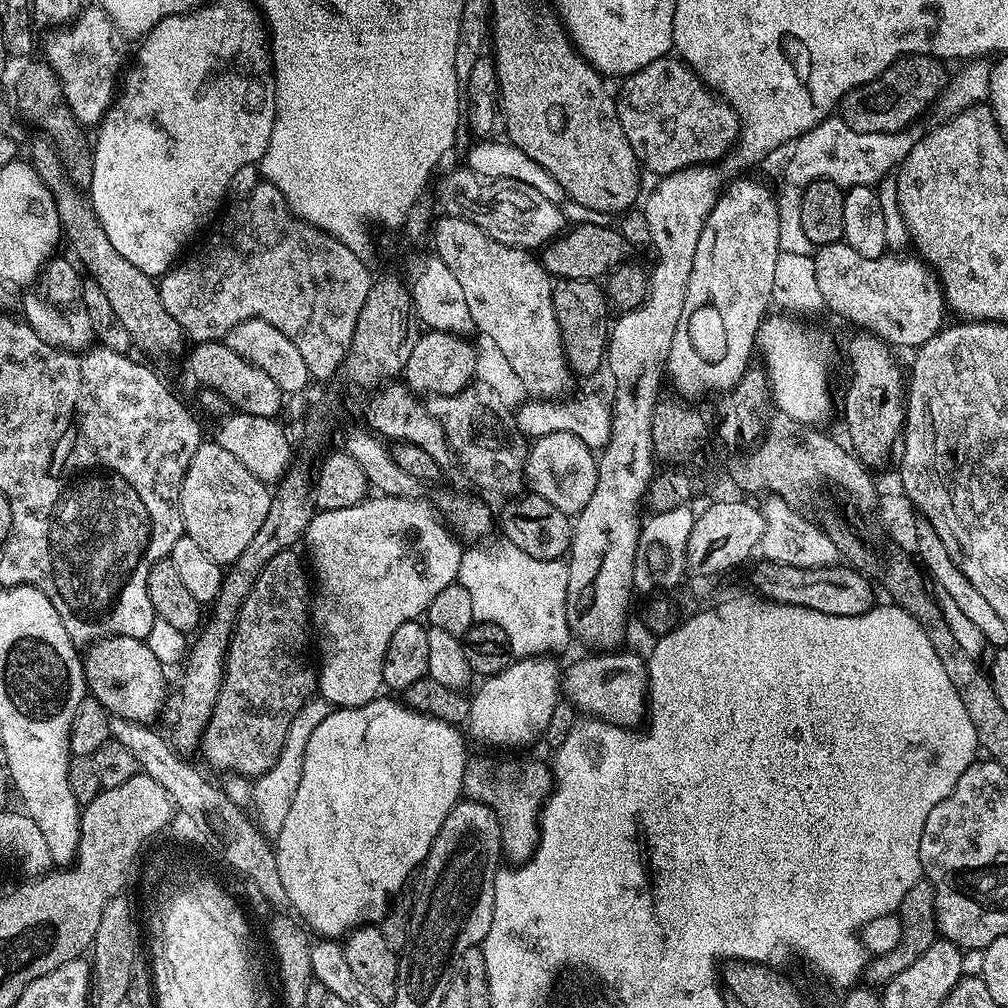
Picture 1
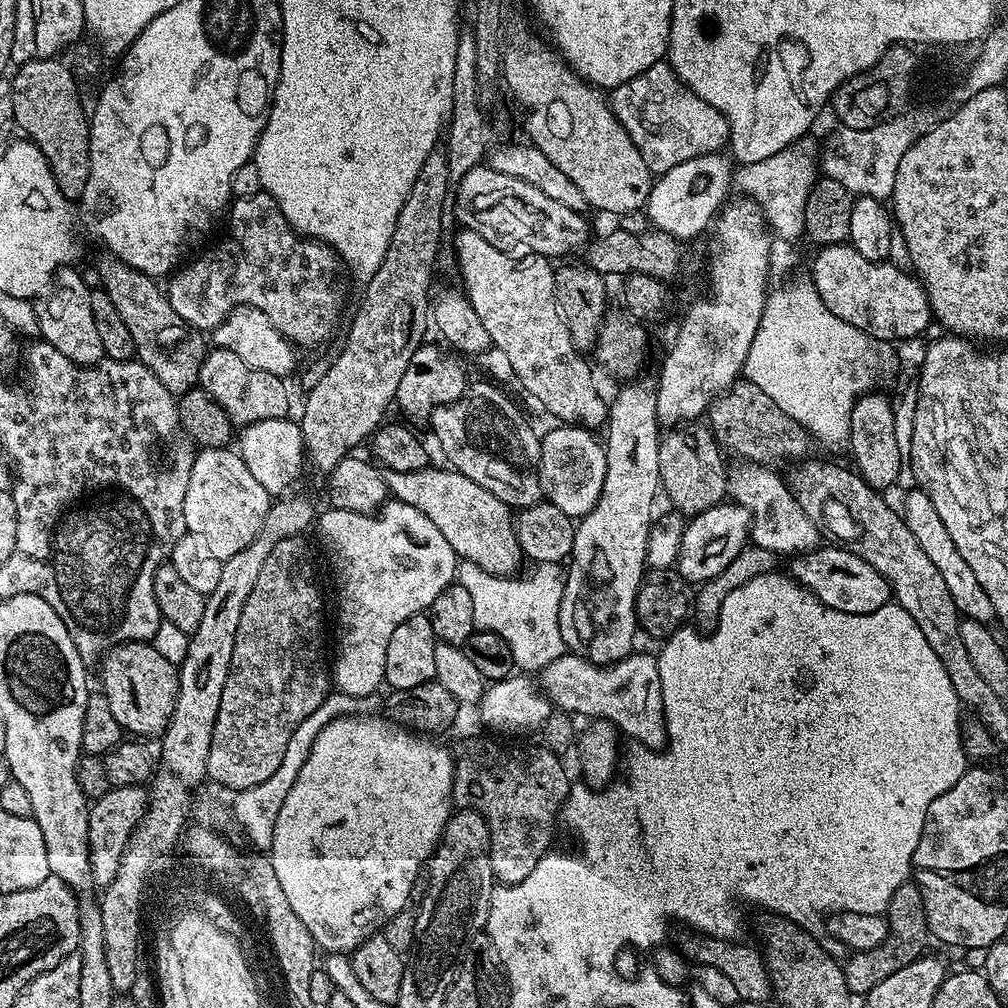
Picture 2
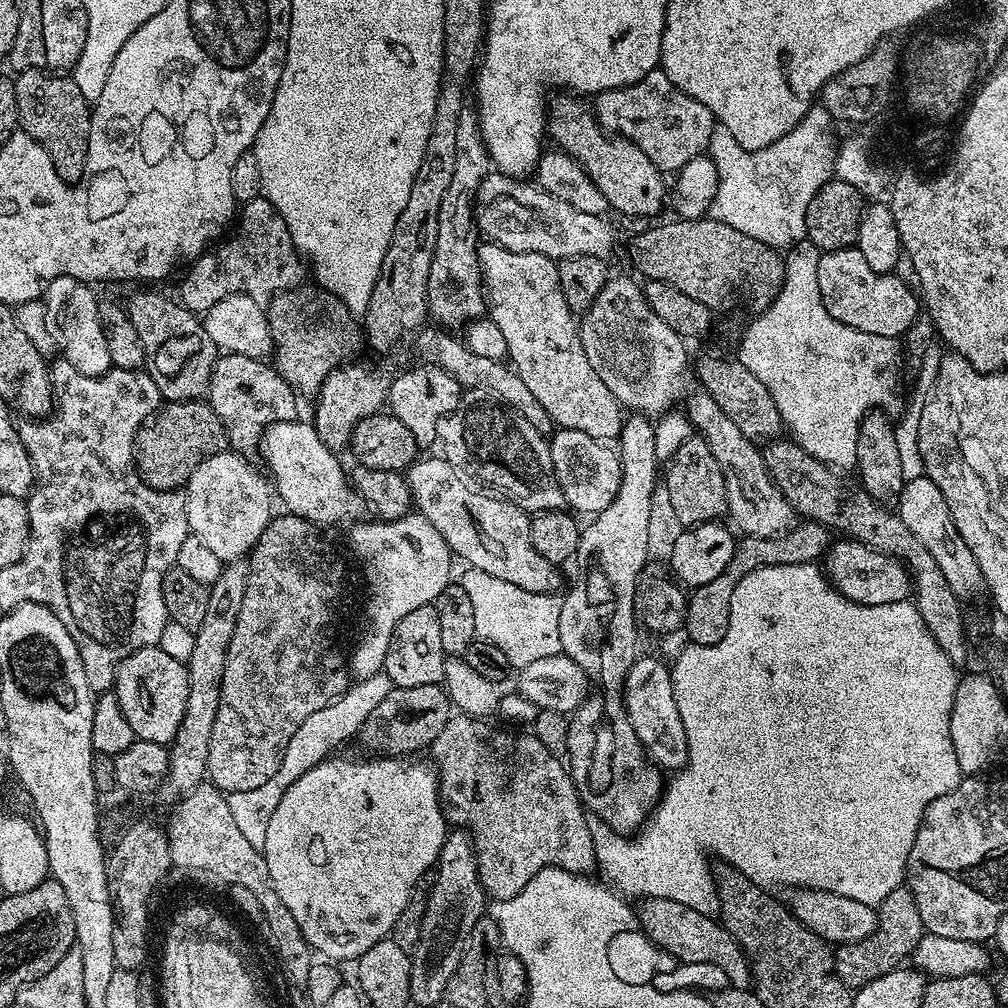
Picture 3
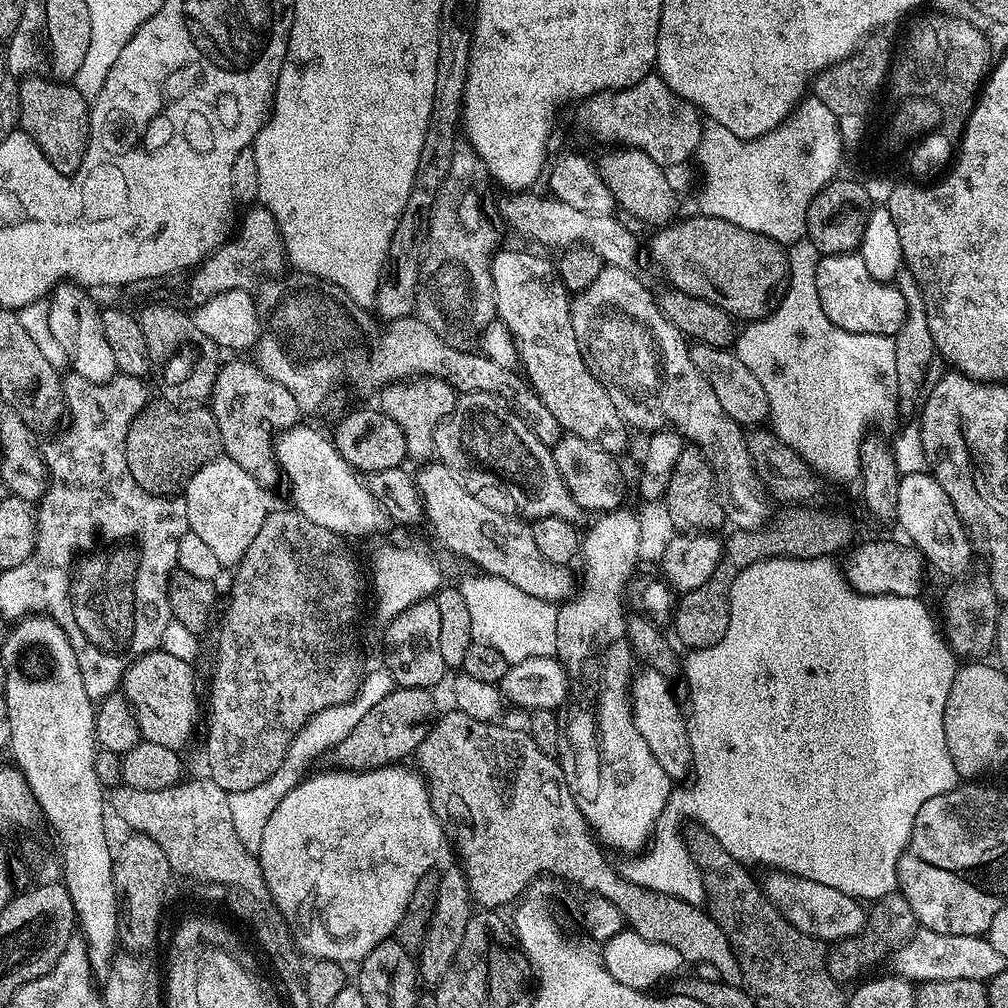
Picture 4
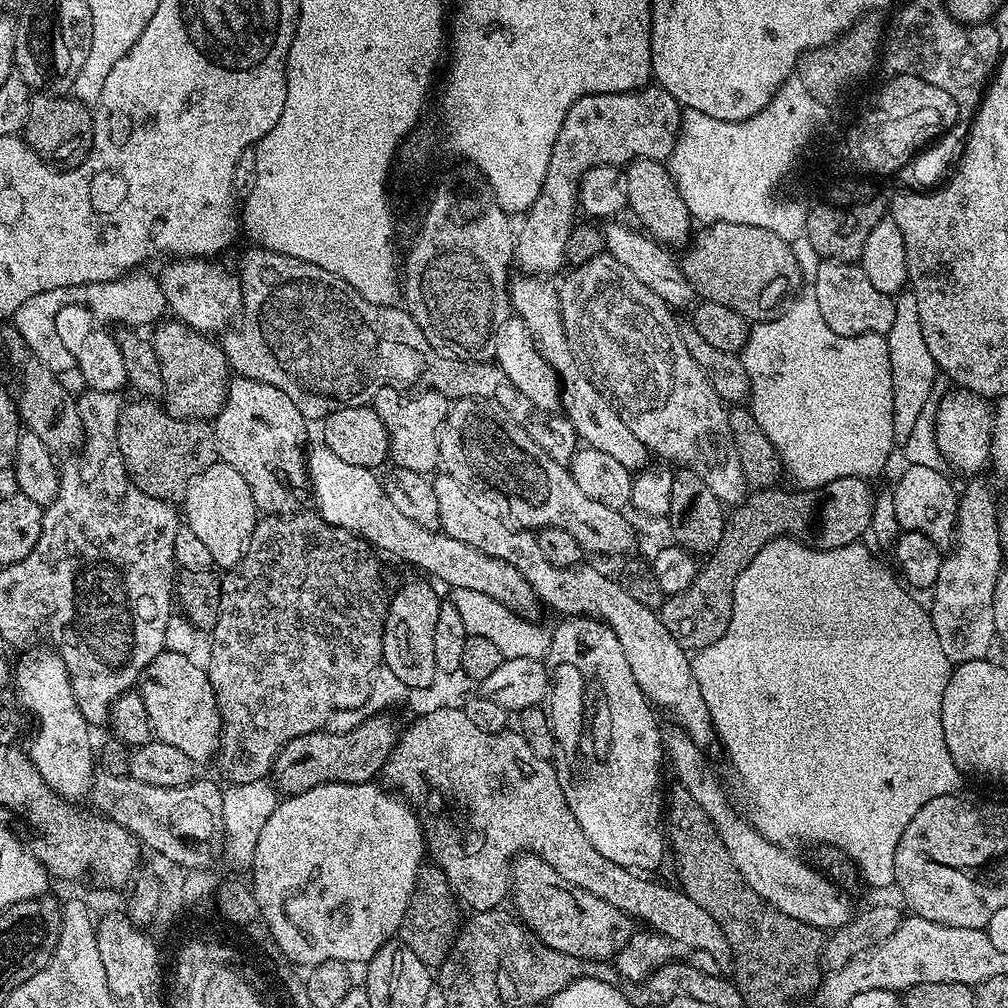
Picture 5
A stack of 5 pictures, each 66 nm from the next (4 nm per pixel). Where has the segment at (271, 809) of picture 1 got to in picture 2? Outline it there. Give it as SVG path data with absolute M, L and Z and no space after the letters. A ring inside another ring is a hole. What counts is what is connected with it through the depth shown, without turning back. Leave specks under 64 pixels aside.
M333 691L322 702L322 706L318 706L318 710L314 710L314 714L310 714L306 718L302 718L302 722L298 722L298 730L294 730L294 734L290 734L290 742L286 746L286 754L282 754L282 762L278 766L278 770L274 770L274 774L270 774L270 778L266 778L266 782L258 782L258 786L241 788L235 793L234 799L231 801L232 807L236 821L240 823L243 835L249 845L252 843L256 848L271 849L274 838L274 822L278 822L278 810L282 810L282 802L286 802L286 794L290 794L290 786L294 786L294 782L298 778L298 770L302 770L306 758L312 753L312 747L318 734L339 716L353 715L359 709L356 708L359 704L362 704L361 697Z

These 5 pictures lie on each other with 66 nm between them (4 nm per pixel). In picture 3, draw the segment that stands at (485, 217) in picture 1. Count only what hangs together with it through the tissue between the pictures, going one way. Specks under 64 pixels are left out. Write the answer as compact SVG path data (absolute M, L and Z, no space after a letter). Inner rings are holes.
M499 170L489 171L488 175L476 187L474 201L474 215L477 229L484 232L489 241L495 242L502 248L509 248L512 252L537 252L557 262L571 256L607 257L607 252L616 244L616 236L607 224L607 219L594 214L582 214L582 210L574 210L570 202L559 200L549 192L541 190L535 183L529 184L520 178L504 175Z

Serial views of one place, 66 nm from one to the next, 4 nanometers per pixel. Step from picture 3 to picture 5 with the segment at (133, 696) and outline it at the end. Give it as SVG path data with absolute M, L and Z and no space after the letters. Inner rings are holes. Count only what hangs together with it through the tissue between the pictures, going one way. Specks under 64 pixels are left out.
M159 652L154 662L144 668L144 674L138 681L138 691L142 702L146 702L146 714L150 718L153 737L166 742L166 746L175 746L177 750L182 750L186 758L200 762L217 755L220 747L220 711L207 671L201 665L199 668L194 661L192 656Z

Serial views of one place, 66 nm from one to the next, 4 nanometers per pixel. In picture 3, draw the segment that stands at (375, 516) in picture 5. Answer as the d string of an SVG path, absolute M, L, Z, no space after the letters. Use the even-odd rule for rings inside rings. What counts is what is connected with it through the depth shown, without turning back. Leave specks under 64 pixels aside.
M283 420L272 424L258 445L259 455L264 455L268 463L267 475L274 485L275 495L285 504L287 511L301 516L317 526L324 524L351 525L359 521L366 512L364 499L355 491L346 475L346 468L340 465L335 451L323 444L311 423L289 422Z

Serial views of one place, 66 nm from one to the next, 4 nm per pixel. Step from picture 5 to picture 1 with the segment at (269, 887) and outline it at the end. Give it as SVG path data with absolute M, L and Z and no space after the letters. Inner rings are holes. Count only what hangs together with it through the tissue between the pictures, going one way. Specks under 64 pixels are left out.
M377 698L366 706L336 708L323 722L318 722L314 734L310 734L306 742L302 782L298 782L294 802L290 802L290 811L286 813L286 822L282 822L282 830L274 838L279 877L289 894L295 915L313 933L316 931L315 935L320 938L344 938L352 929L375 925L387 916L390 909L388 899L391 898L392 892L398 891L407 882L408 875L412 871L413 875L423 865L442 822L446 822L446 814L450 814L450 810L461 799L464 790L464 771L470 759L468 748L464 745L465 733L457 725L448 724L431 714L417 712L399 699L396 700Z

